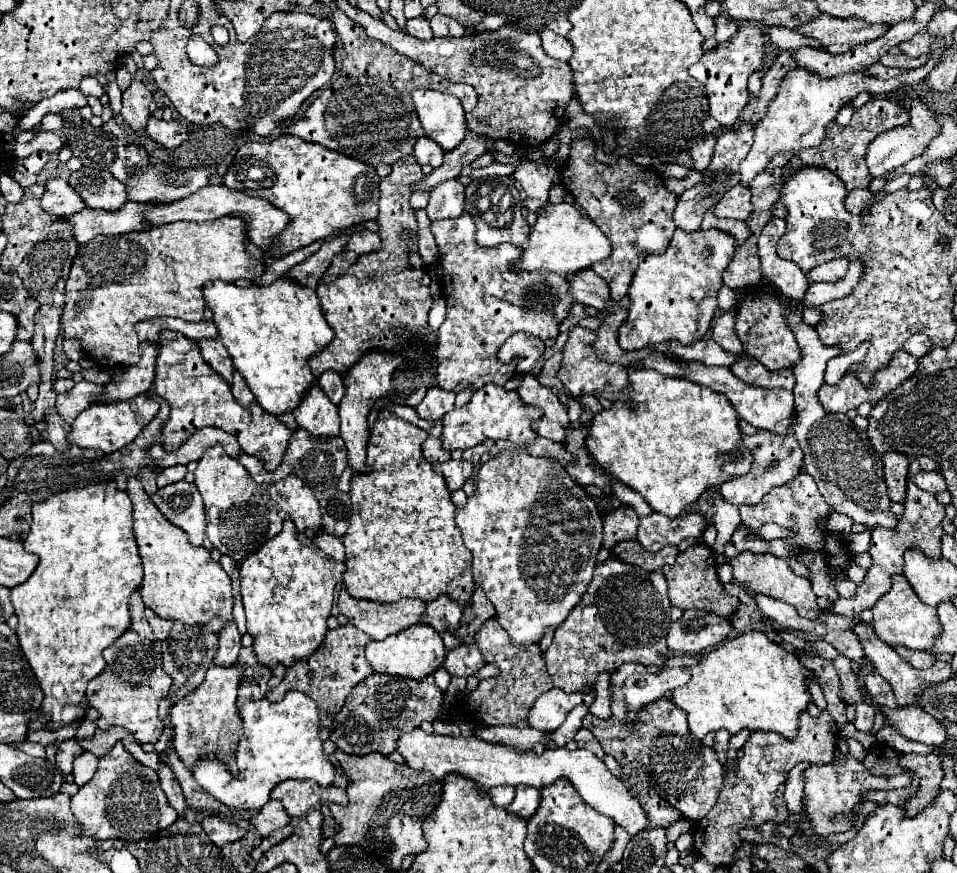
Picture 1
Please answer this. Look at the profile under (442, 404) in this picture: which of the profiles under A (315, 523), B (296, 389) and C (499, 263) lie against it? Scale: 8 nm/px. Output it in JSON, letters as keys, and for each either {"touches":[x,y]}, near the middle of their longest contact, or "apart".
{"A":"apart","B":"apart","C":{"touches":[446,389]}}

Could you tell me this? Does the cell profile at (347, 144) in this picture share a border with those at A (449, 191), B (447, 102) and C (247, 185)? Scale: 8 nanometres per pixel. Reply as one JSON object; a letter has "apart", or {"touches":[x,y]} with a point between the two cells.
{"A":"apart","B":{"touches":[436,90]},"C":{"touches":[330,149]}}

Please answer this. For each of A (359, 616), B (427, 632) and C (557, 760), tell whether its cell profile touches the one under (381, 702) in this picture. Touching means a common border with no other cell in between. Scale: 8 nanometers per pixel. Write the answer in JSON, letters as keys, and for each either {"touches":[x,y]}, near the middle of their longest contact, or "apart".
{"A":"apart","B":{"touches":[402,676]},"C":{"touches":[401,732]}}

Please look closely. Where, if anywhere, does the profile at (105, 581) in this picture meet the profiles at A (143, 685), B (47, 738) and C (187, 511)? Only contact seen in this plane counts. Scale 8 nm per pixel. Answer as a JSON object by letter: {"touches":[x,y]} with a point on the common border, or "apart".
{"A":{"touches":[105,660]},"B":{"touches":[54,729]},"C":"apart"}

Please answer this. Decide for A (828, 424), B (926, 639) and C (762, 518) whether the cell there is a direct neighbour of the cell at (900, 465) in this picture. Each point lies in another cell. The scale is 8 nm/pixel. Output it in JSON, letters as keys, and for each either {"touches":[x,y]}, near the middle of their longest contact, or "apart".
{"A":{"touches":[884,479]},"B":"apart","C":"apart"}

